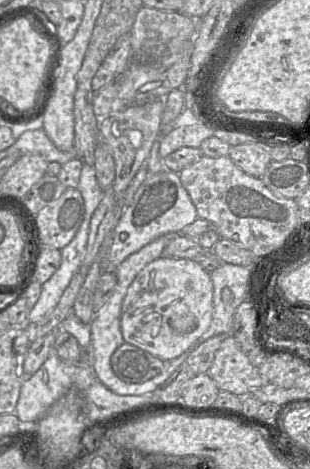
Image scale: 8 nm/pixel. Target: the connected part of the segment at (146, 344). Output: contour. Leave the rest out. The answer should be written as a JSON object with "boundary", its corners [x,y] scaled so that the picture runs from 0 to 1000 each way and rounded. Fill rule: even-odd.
{"boundary":[[[516,548],[471,565],[410,616],[387,699],[403,731],[526,770],[590,755],[674,699],[687,665],[677,582],[629,554]]]}

